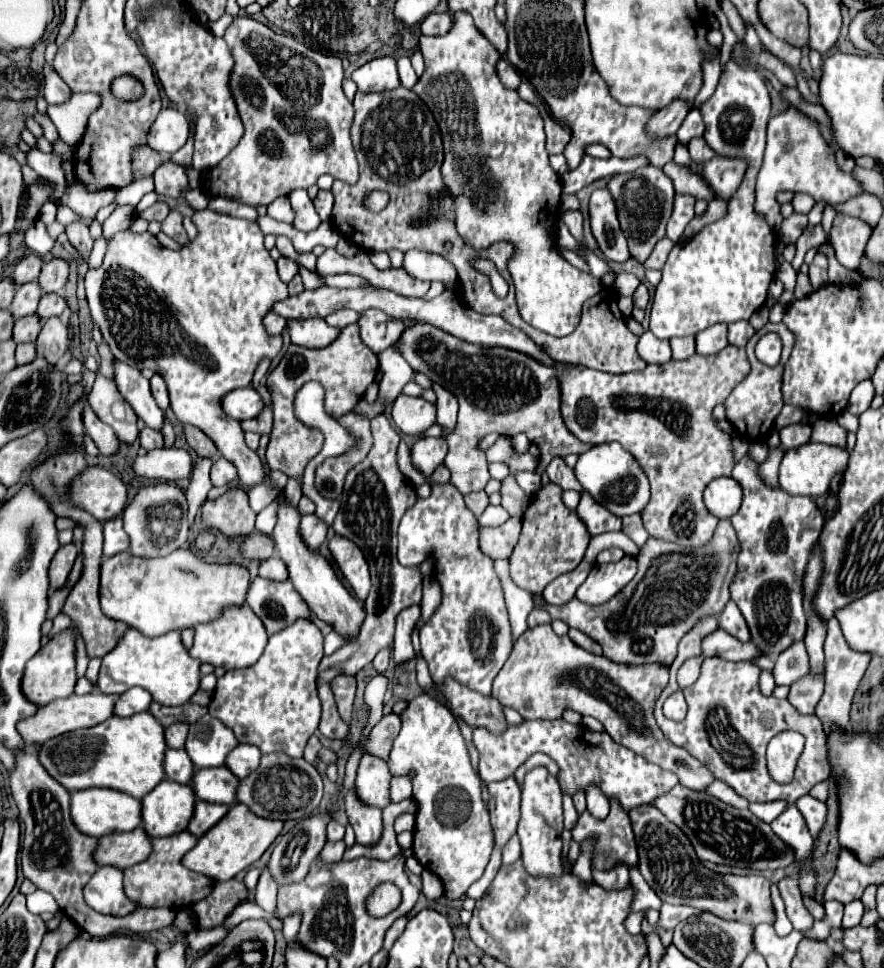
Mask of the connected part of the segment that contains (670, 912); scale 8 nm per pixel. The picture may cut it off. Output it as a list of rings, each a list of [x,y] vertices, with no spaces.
[[[663,905],[657,927],[669,929],[671,925],[677,925],[681,919],[687,919],[687,917],[693,917],[693,915],[699,915],[699,913],[705,913],[705,911],[703,911],[703,909],[695,909],[695,907],[685,907],[685,905],[683,905],[683,907]]]

